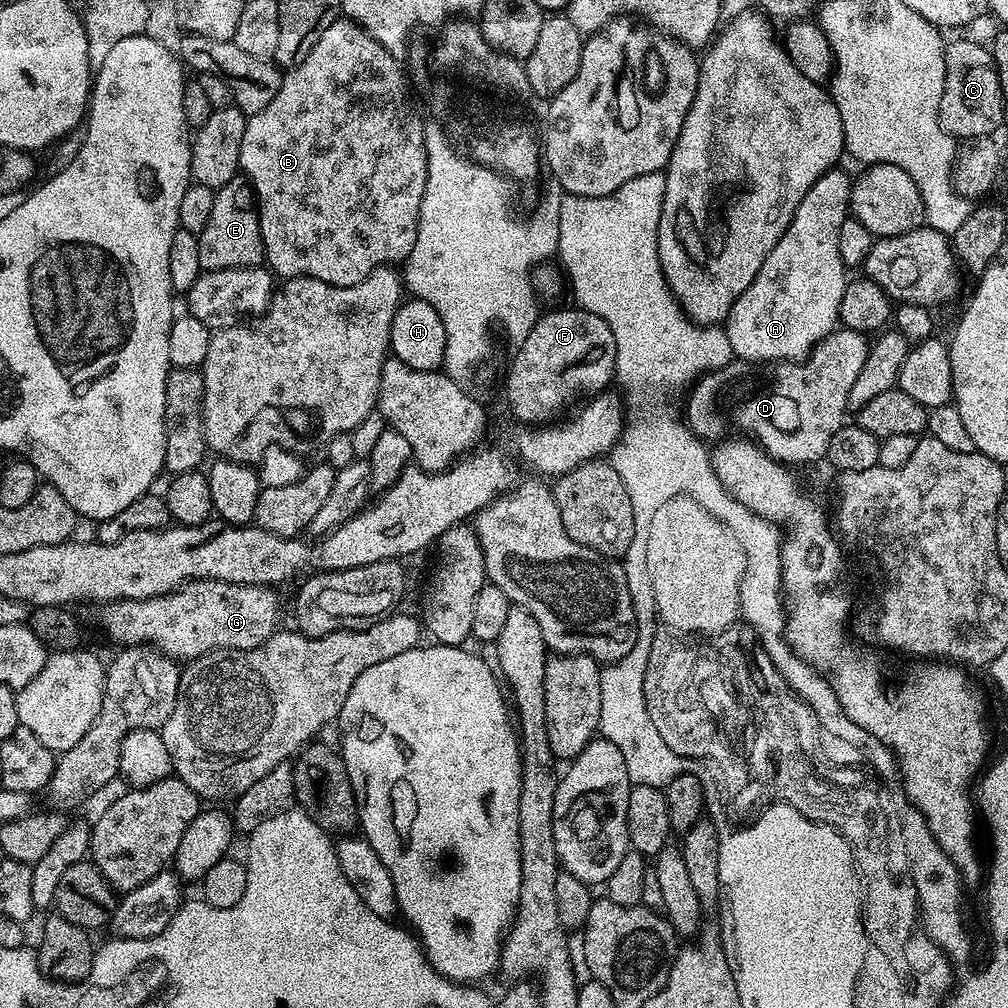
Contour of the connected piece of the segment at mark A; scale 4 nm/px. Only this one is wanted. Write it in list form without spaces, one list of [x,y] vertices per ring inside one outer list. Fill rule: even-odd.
[[[840,171],[827,172],[814,182],[814,186],[810,186],[810,190],[806,190],[806,198],[802,198],[798,210],[794,210],[794,218],[790,226],[786,226],[786,234],[782,234],[774,250],[766,254],[766,262],[762,262],[762,270],[758,270],[754,282],[750,282],[734,306],[730,306],[730,314],[722,327],[726,338],[730,338],[730,350],[735,359],[747,360],[749,364],[803,360],[816,345],[836,331],[846,283],[846,269],[842,256],[838,254],[838,229],[850,216],[848,203],[853,181],[851,175]]]

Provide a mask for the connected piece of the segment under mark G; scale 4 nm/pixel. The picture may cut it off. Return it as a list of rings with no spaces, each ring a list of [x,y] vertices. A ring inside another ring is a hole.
[[[193,580],[174,592],[149,600],[113,600],[100,612],[100,624],[116,646],[146,644],[177,662],[191,662],[219,648],[250,650],[260,648],[281,627],[280,600],[273,587],[262,584],[231,584],[221,580]]]

